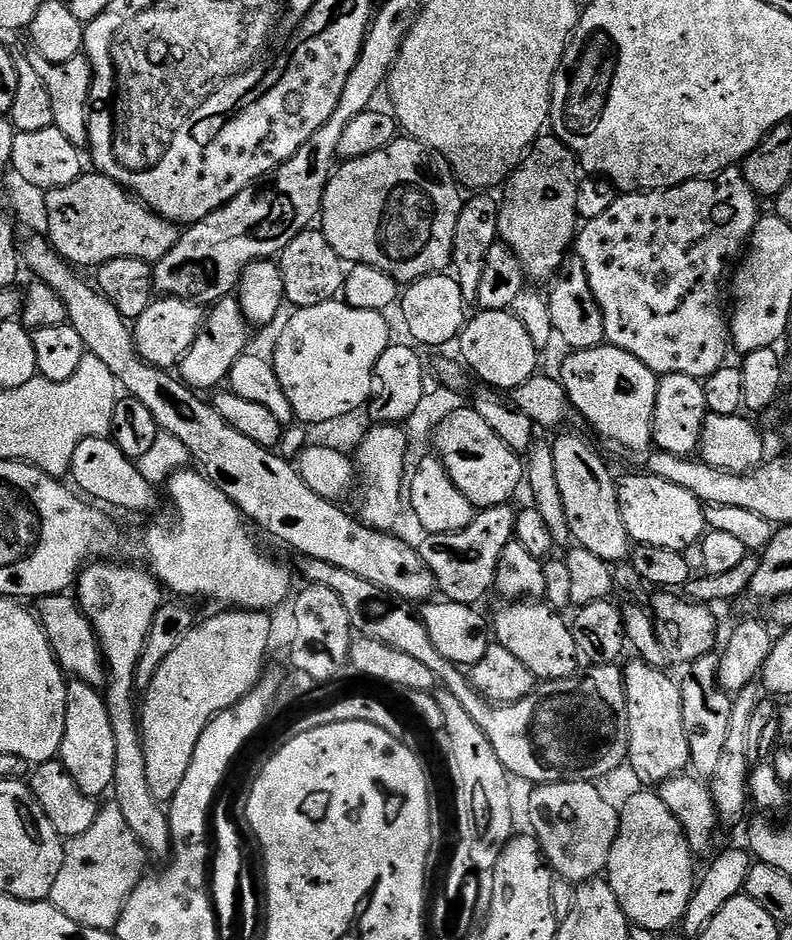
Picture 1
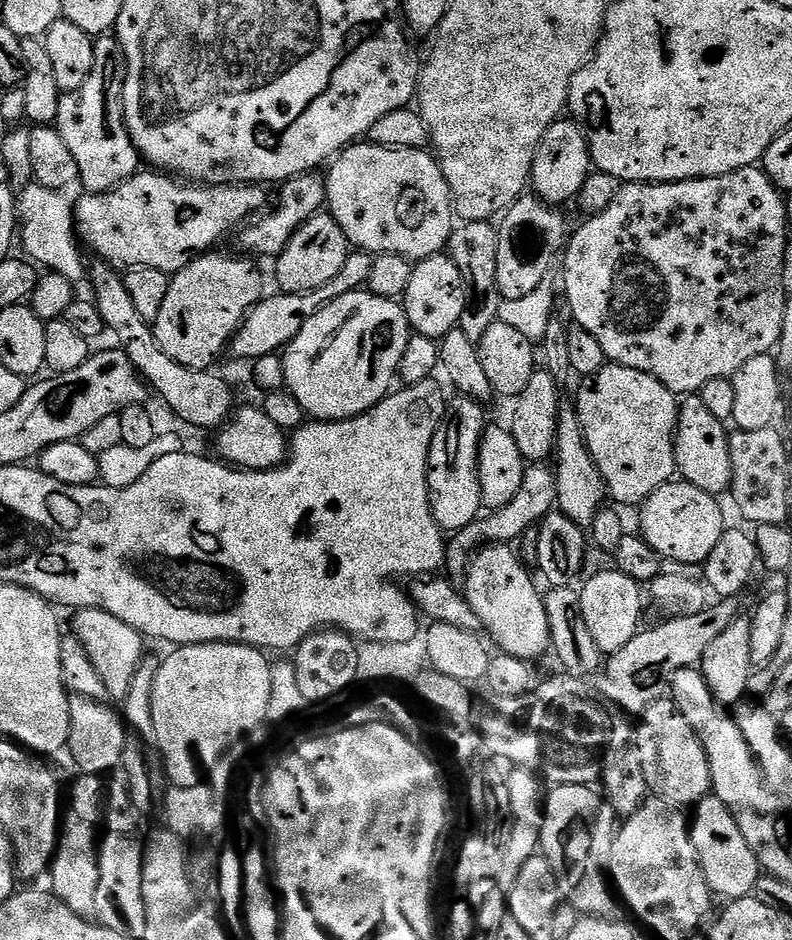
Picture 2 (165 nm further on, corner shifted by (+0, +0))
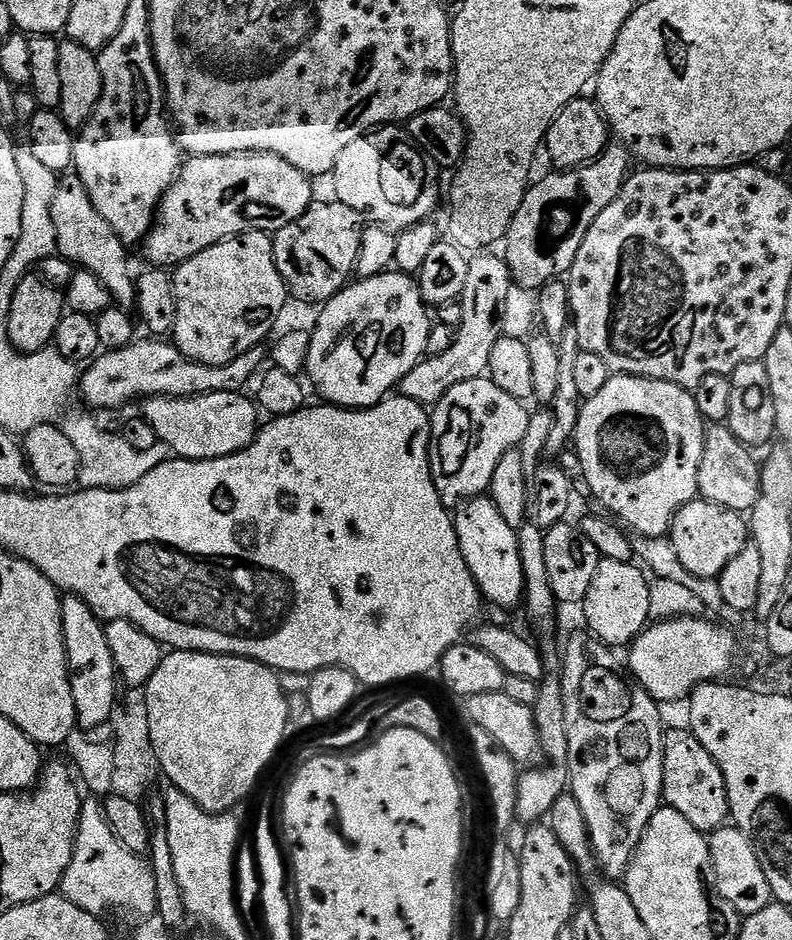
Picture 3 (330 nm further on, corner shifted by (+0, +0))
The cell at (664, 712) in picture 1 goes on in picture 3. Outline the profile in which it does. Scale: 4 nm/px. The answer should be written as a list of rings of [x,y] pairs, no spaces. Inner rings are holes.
[[[680,728],[664,733],[664,794],[663,803],[678,810],[690,826],[705,834],[716,832],[729,823],[732,811],[730,798],[726,794],[726,778],[714,762],[710,750],[698,742],[691,730]]]

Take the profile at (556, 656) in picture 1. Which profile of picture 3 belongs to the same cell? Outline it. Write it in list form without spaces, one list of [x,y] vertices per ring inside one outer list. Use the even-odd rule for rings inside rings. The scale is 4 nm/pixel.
[[[487,495],[476,496],[461,504],[455,509],[454,519],[466,566],[480,587],[481,595],[500,606],[519,605],[524,599],[524,571],[517,529],[502,518],[498,506]]]

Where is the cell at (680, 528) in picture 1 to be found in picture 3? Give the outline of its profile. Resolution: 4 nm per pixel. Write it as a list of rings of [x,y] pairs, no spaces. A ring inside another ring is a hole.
[[[697,498],[678,510],[670,539],[678,552],[679,561],[690,574],[696,578],[715,580],[720,577],[722,570],[726,570],[730,558],[734,558],[738,550],[750,543],[750,524],[741,513],[718,506],[718,502]]]

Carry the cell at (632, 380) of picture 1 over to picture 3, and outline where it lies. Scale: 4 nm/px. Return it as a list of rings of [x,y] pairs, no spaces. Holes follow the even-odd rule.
[[[614,374],[598,394],[581,403],[574,449],[584,471],[584,480],[588,483],[587,491],[601,499],[613,517],[628,521],[636,534],[667,537],[678,510],[697,499],[700,491],[698,478],[704,457],[705,435],[705,418],[689,389],[665,380],[651,380],[649,376]]]

